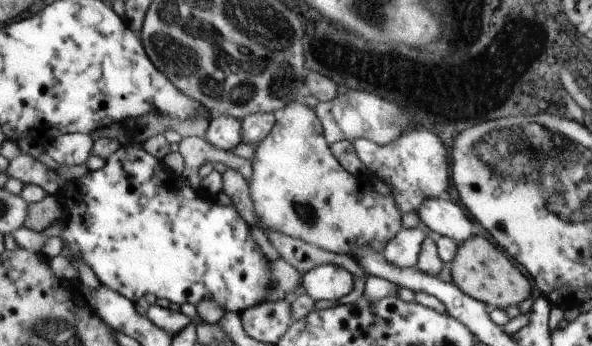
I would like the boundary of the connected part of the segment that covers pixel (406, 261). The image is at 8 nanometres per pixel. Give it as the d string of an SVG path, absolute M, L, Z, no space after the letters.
M418 227L404 229L387 245L383 252L389 264L397 268L413 268L420 258L420 250L427 235Z

